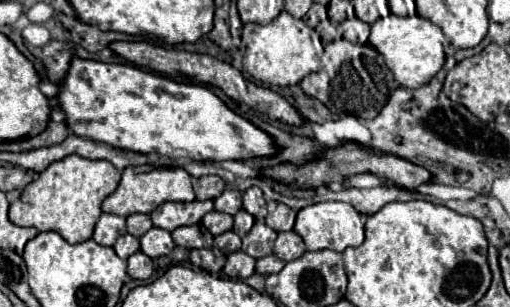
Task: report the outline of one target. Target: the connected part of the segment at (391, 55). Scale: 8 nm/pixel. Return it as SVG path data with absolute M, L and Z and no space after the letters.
M381 17L371 25L369 43L383 55L387 67L393 71L401 87L421 87L429 83L445 63L443 31L425 17Z

